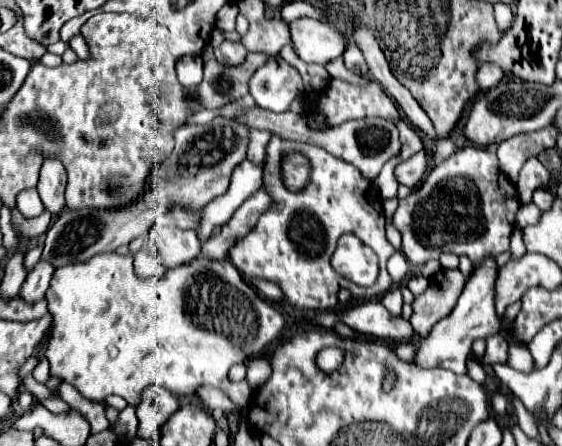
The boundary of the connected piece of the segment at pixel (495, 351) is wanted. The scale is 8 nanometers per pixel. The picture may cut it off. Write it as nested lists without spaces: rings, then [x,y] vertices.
[[[497,333],[487,337],[487,355],[480,361],[483,365],[493,365],[493,363],[507,363],[509,357],[509,345],[507,341]]]

